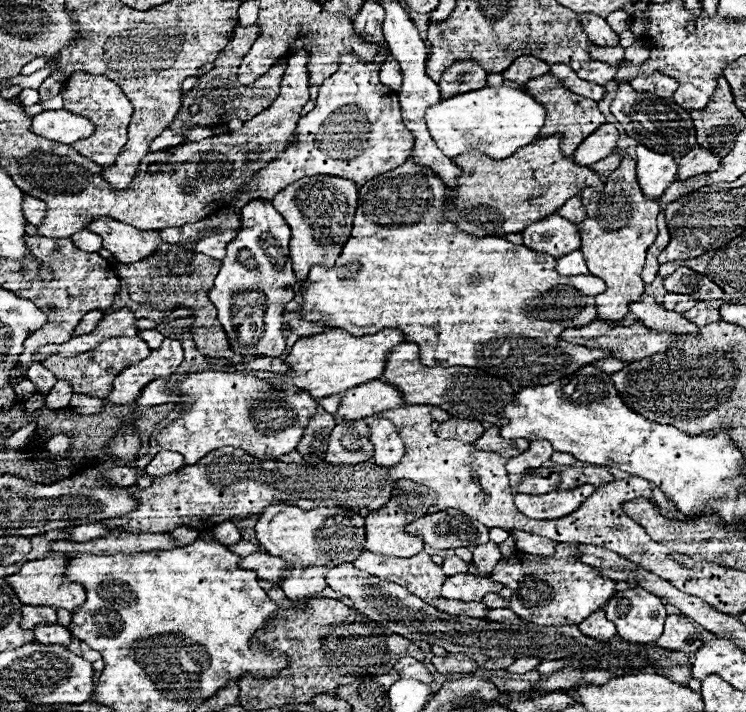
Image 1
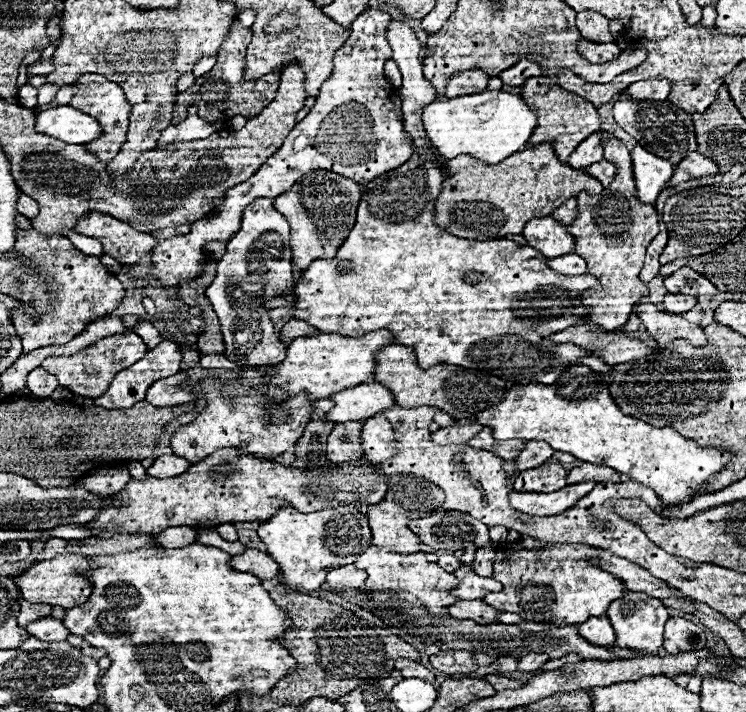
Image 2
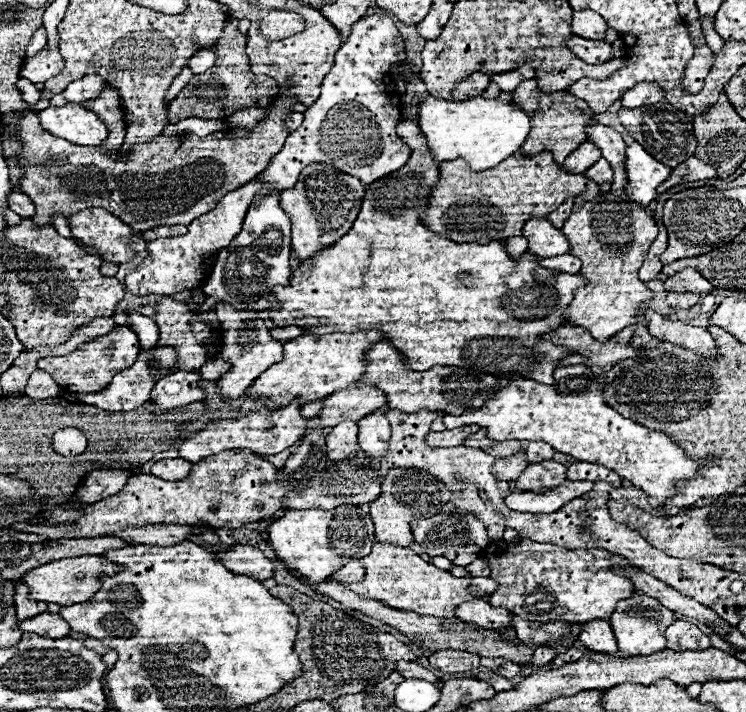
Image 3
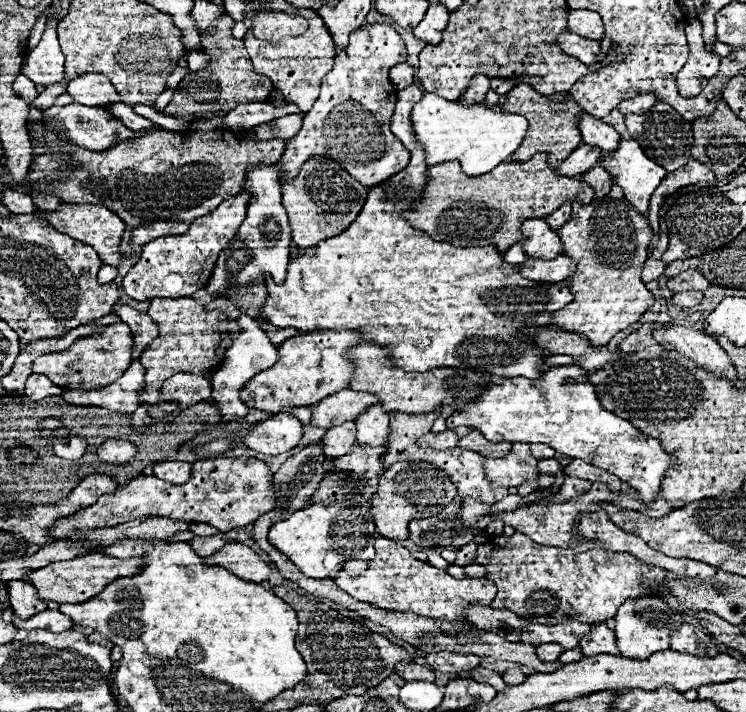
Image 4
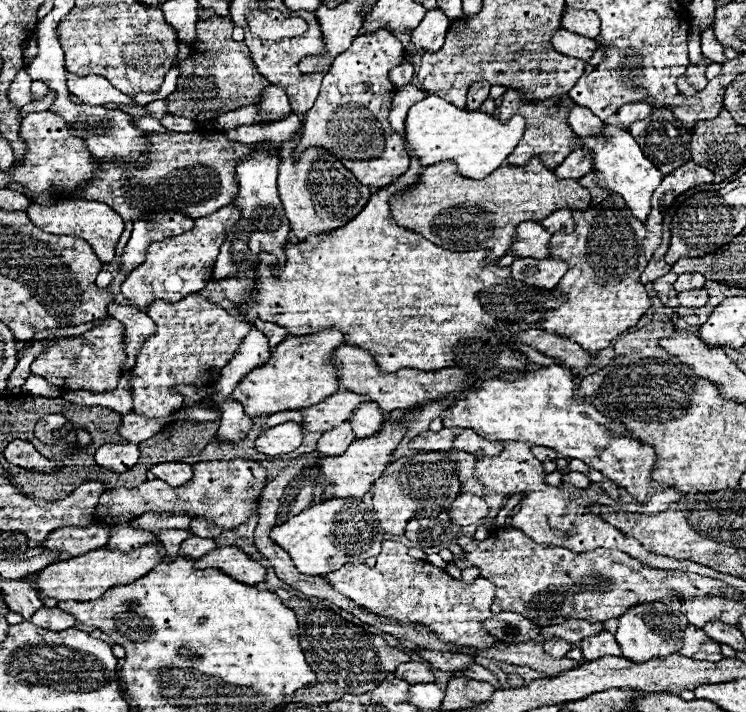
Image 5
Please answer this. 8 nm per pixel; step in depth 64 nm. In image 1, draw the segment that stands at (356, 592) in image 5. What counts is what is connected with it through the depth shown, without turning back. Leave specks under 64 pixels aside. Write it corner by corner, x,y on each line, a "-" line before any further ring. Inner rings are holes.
362,550
353,563
358,569
364,570
368,574
380,578
380,580
394,580
394,584
404,586
410,594
422,598
426,604
432,604
432,600
440,598
440,588
448,578
442,572
442,568
430,560
430,556
426,552
420,552
412,558
398,558
398,556
384,556
384,554
-
358,561
360,565
358,565

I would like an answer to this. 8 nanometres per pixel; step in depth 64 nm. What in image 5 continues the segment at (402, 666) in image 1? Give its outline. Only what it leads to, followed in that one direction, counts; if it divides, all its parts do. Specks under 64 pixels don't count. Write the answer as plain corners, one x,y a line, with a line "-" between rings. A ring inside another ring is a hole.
406,662
400,664
394,672
398,678
414,684
414,682
434,682
434,674
420,662

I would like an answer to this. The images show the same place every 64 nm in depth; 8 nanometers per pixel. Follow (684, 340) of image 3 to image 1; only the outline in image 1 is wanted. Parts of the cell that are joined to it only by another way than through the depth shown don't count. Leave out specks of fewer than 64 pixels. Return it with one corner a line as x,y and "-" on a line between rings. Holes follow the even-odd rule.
644,296
644,300
630,304
630,312
636,314
636,318
646,326
652,328
656,332
670,332
670,334
692,334
698,336
700,328
682,318
678,312
670,312
664,306
660,306
658,302
654,302
652,296

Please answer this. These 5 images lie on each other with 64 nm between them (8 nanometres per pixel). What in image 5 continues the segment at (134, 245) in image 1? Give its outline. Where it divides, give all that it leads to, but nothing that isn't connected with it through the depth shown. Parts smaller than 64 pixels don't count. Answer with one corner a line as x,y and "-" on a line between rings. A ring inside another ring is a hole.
64,200
64,202
58,202
56,206
30,204
26,214
30,216
30,220
38,228
46,230
48,234
78,236
92,246
92,250
96,252
96,256
102,262
112,262
114,260
114,246
116,246
116,242
118,242
118,238
124,230
124,220
110,206
106,206
102,202
94,202
94,200

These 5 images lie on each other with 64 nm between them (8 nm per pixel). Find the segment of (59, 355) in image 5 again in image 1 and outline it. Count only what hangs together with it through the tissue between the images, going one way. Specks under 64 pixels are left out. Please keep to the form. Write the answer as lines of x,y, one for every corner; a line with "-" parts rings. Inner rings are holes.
114,336
98,344
94,350
88,350
86,354
78,354
74,358
50,356
42,362
42,366
48,368
58,380
70,382
76,394
86,394
92,398
106,398
106,394
110,394
110,382
114,382
114,374
120,374
122,370
126,370
126,366
132,366
134,362
140,362
142,358
146,358
146,354
150,354
150,348
140,336
136,338

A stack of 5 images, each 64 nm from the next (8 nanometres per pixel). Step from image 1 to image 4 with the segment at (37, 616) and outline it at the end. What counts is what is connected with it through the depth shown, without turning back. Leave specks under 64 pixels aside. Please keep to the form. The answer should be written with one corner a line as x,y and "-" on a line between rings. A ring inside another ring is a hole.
12,580
6,582
8,586
8,600
14,608
14,614
20,616
22,620
38,614
38,610
46,610
46,602
38,598
36,588
24,580

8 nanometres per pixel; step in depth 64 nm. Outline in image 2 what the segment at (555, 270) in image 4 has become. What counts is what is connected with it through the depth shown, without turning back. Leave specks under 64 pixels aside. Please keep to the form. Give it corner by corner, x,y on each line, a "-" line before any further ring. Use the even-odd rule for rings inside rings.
564,254
558,258
550,258
548,266
560,274
566,274
566,276
586,274
586,262
578,254

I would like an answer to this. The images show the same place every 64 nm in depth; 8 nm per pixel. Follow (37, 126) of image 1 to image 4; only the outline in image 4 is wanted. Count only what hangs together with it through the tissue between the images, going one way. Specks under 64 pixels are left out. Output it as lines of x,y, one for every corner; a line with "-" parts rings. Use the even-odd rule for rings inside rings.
76,102
76,104
66,104
66,106
52,106
44,114
50,114
50,118
58,118
58,122
62,122
62,126
66,130
66,136
74,144
78,144
90,152
104,152
104,150
116,148
118,144
136,140
134,132
130,128
126,128
120,118
116,118
114,114
110,114
110,110
104,110
104,108
92,108
92,106
84,106
84,104

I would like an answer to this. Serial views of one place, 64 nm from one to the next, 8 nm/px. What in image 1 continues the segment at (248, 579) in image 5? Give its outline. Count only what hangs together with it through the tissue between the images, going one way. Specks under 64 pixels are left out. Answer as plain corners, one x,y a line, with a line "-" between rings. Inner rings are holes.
254,552
246,558
240,558
238,568
244,570
254,570
258,574
260,580
268,580
268,582
282,582
282,572
288,568
286,562
282,558
274,558
266,552

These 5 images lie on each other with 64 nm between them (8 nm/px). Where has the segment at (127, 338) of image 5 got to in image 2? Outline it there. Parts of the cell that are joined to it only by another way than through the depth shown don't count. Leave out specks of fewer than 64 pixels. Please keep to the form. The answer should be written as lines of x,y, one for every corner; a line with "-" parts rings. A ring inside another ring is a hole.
138,318
140,322
132,328
142,340
144,340
144,344
146,344
146,348
148,350
152,350
154,346
158,346
158,342
162,340
162,334
158,332
158,328
150,322
150,320
144,320
144,318

